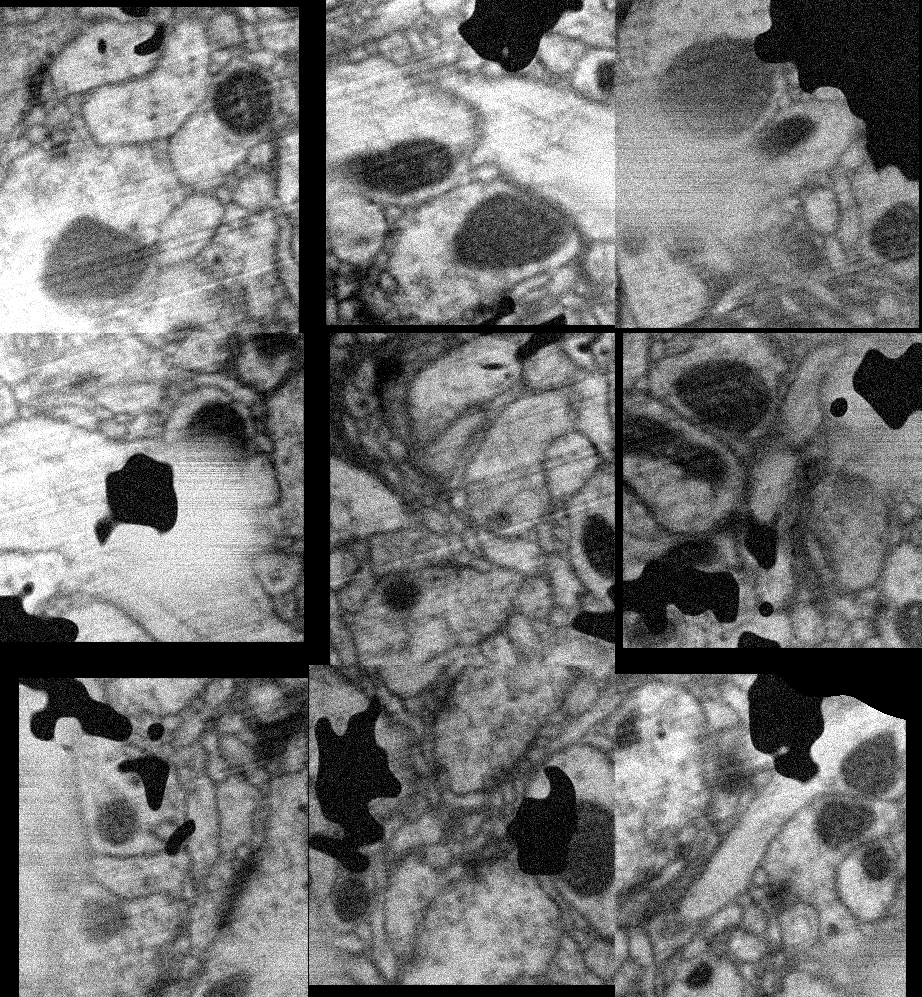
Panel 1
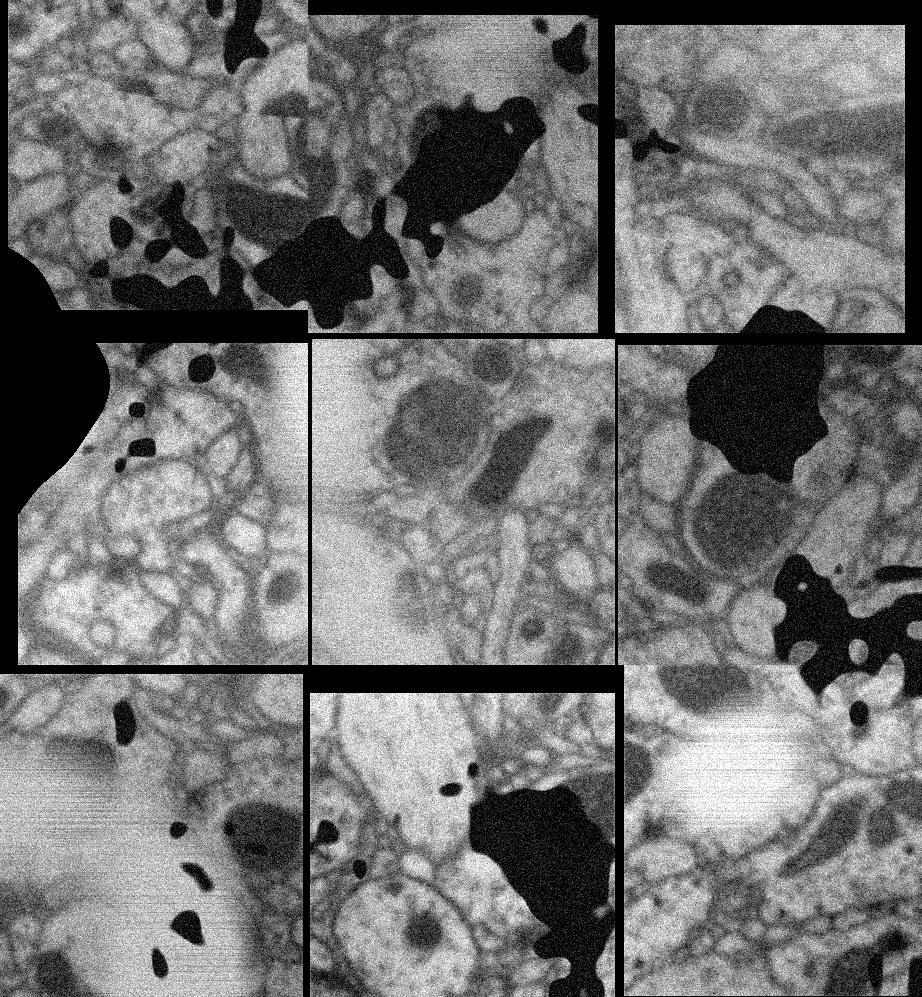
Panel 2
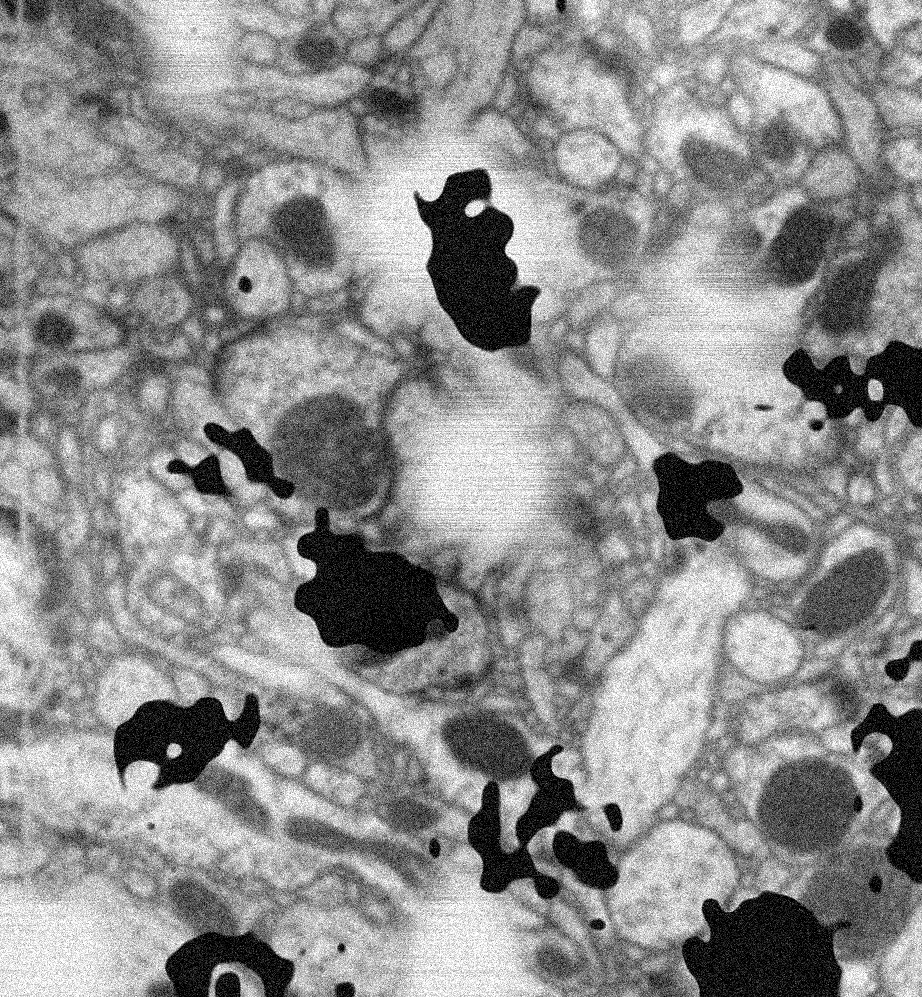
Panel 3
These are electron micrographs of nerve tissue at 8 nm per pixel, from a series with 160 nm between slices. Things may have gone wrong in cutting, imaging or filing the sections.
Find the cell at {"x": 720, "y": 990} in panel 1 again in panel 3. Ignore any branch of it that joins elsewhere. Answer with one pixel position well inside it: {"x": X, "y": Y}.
{"x": 758, "y": 644}

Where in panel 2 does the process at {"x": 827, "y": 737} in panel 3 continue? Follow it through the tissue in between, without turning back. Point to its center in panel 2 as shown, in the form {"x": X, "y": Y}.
{"x": 200, "y": 767}

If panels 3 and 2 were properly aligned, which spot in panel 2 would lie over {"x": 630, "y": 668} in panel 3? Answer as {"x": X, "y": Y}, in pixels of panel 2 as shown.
{"x": 445, "y": 731}

